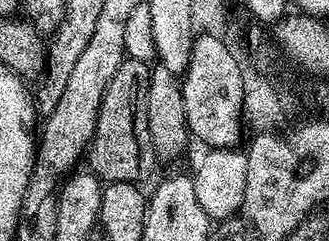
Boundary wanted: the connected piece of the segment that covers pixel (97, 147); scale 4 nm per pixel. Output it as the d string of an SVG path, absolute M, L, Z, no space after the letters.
M125 58L124 63L118 65L118 73L114 73L114 77L110 77L110 85L106 85L98 113L98 125L86 155L86 163L92 174L105 184L140 185L158 167L154 145L150 141L150 129L146 125L146 89L150 89L149 64L130 58Z

